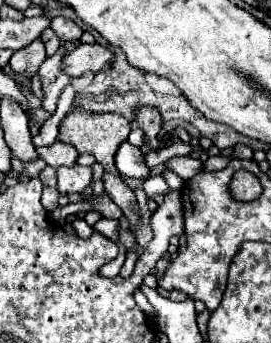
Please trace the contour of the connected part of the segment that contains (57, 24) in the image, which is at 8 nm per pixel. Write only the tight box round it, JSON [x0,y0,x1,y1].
[51,16,83,42]

